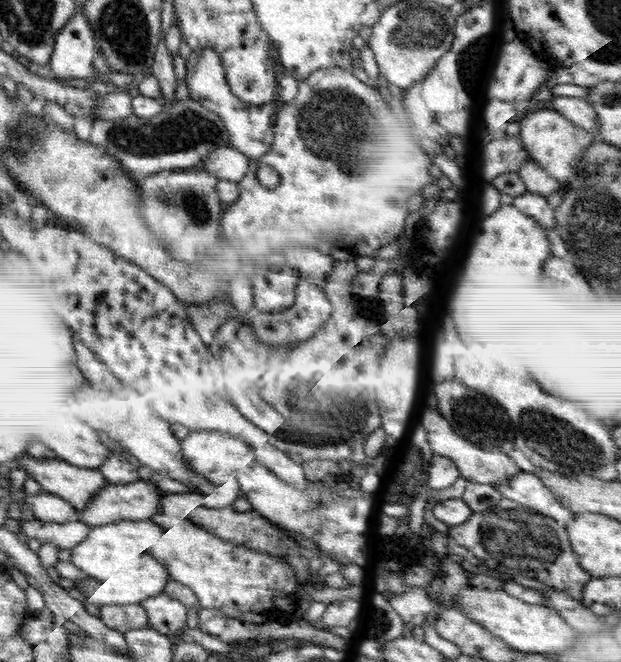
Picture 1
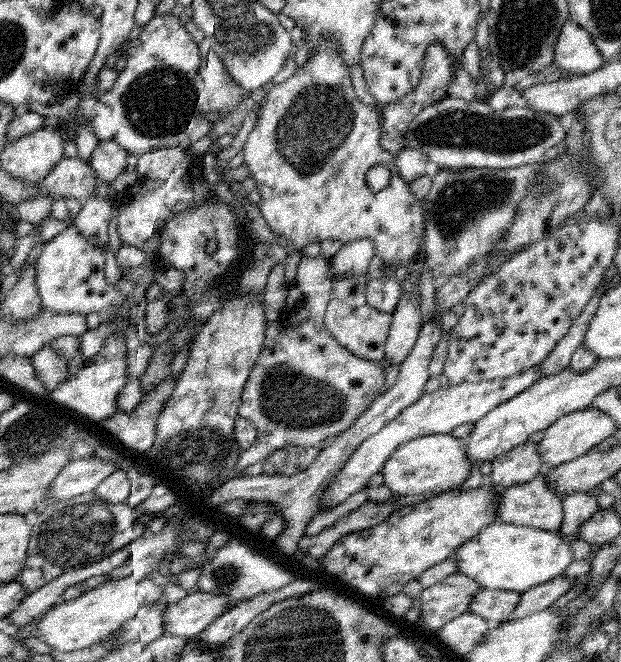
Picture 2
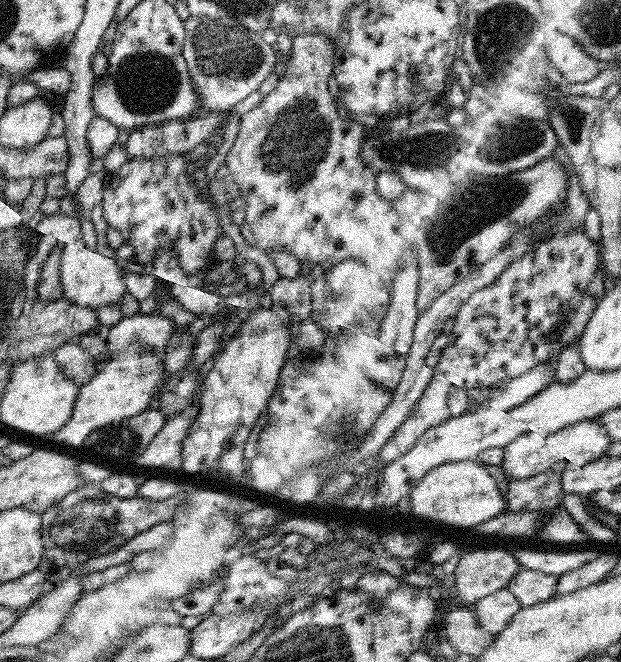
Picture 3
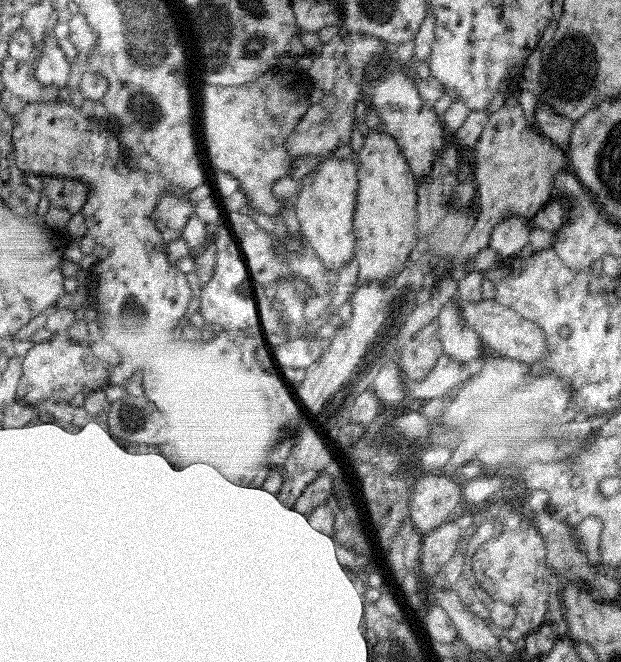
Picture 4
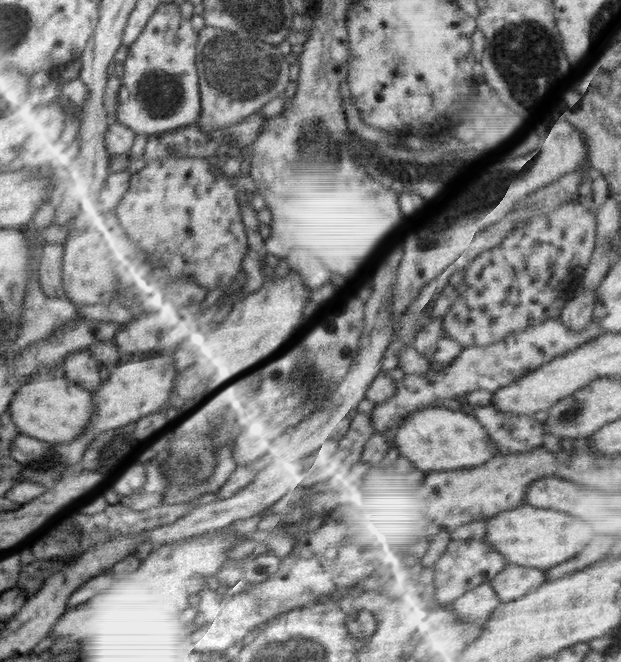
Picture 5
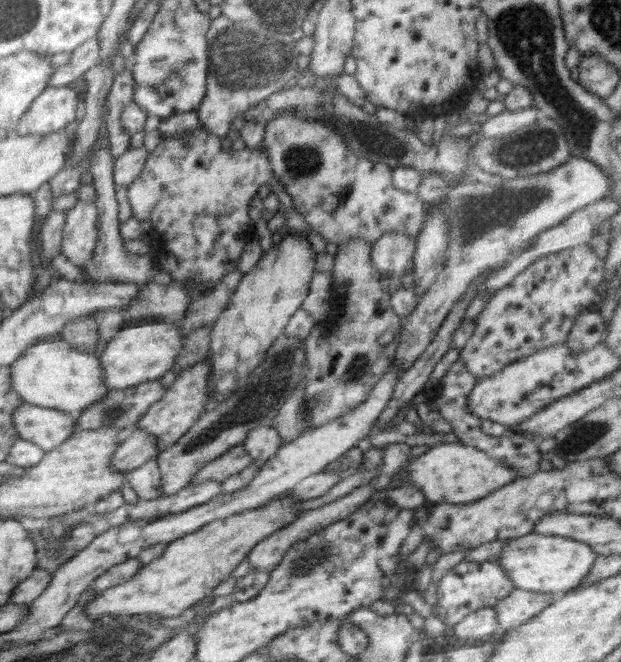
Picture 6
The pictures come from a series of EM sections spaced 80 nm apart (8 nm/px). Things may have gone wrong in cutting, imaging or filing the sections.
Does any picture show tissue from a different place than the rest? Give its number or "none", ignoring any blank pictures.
4

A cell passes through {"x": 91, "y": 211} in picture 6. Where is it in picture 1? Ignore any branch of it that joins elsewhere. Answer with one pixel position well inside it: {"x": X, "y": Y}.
{"x": 505, "y": 250}

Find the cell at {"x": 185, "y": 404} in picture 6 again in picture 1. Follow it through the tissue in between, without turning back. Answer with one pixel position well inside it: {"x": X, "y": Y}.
{"x": 481, "y": 466}

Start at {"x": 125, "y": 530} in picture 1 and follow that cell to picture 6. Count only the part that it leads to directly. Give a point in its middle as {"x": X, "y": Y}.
{"x": 539, "y": 563}

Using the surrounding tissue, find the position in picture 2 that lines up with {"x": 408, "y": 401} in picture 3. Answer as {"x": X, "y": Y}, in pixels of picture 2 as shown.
{"x": 386, "y": 381}

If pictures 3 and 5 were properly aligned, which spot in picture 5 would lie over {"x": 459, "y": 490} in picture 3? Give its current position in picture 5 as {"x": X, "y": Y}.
{"x": 438, "y": 432}

